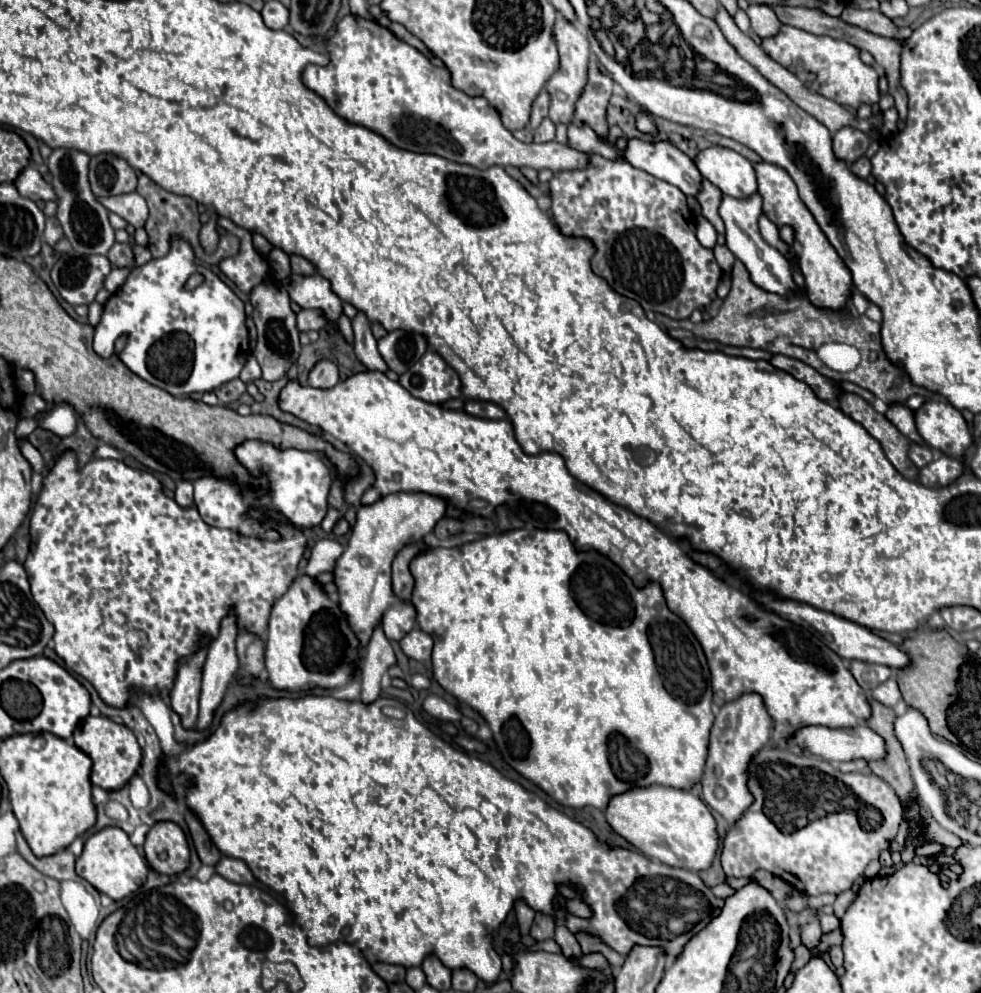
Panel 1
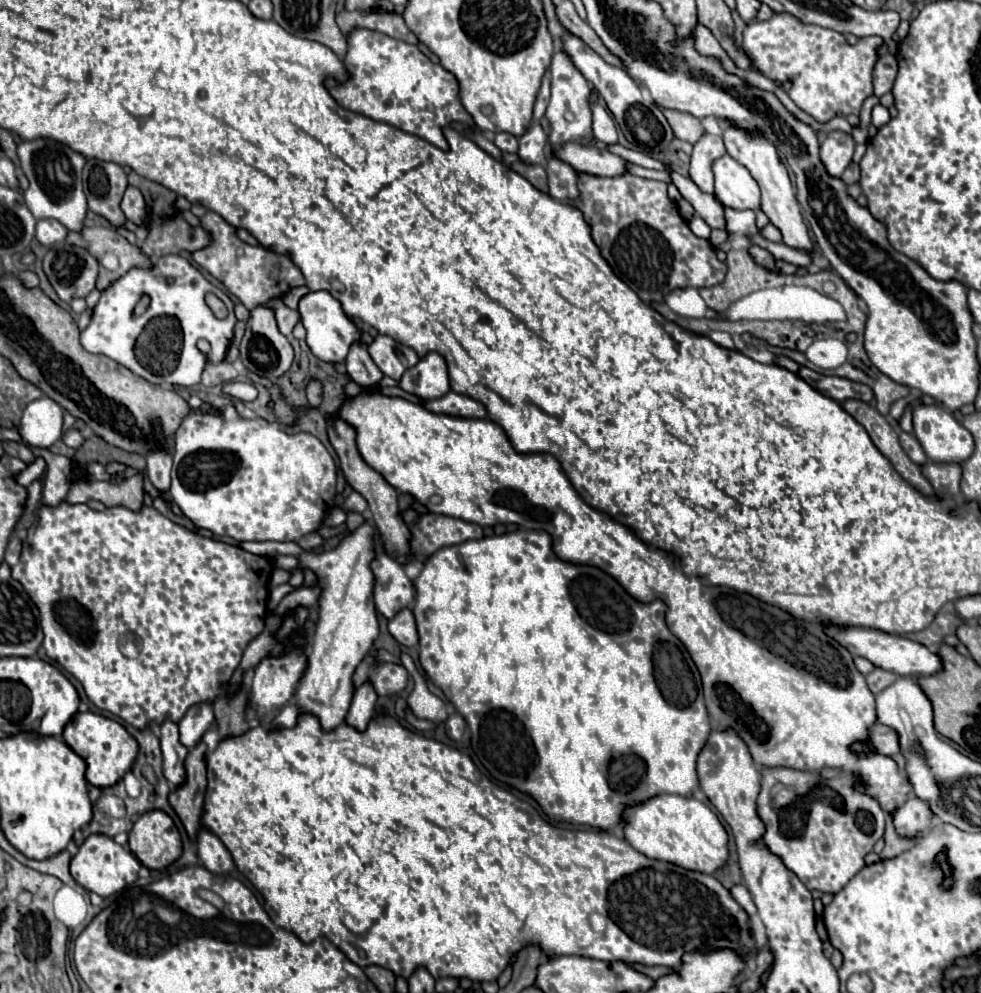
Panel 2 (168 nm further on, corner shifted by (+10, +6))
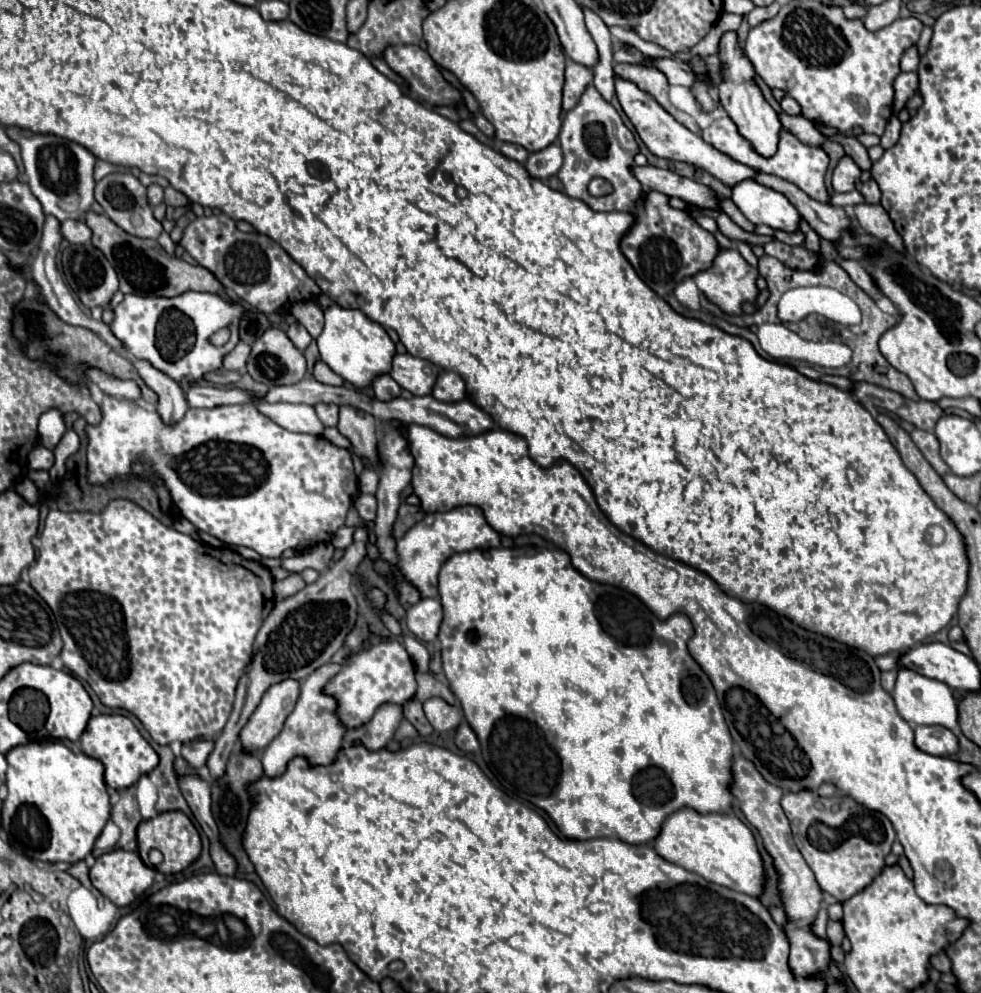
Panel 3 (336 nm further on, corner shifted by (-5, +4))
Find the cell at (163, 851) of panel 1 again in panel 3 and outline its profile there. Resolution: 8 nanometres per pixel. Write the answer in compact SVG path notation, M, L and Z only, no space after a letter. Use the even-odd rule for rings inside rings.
M179 810L173 812L161 812L151 820L143 820L139 824L137 830L137 842L139 842L139 856L143 858L145 864L149 864L147 856L149 850L159 850L163 854L163 862L157 866L159 872L163 874L175 874L181 872L183 868L187 868L191 862L197 860L197 856L201 854L201 840L199 840L199 832L193 826L193 822Z

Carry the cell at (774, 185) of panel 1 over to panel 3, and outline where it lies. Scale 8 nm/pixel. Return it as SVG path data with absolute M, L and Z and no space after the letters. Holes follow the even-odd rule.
M735 32L723 34L723 38L719 42L719 58L723 62L723 76L721 76L719 84L717 84L721 106L725 108L725 112L735 122L739 134L753 146L753 150L759 156L763 156L763 158L775 156L783 124L781 124L777 112L765 102L761 90L755 86L755 82L753 82L753 76L755 76L753 64L747 60L743 50L739 50L737 34Z

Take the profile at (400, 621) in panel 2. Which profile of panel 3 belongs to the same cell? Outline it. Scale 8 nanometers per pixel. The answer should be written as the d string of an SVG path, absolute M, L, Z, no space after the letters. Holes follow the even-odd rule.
M421 598L415 606L407 610L407 628L421 640L433 642L443 620L441 604L437 598Z

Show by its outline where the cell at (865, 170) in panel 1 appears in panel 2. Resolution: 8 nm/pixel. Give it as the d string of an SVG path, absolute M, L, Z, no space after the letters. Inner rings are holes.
M850 164L850 166L844 170L844 174L842 174L842 182L848 184L848 186L852 186L852 184L856 184L858 180L860 180L860 168L858 168L858 164Z

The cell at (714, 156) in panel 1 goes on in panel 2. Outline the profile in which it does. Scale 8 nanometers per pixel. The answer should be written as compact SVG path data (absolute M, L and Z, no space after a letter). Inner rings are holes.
M724 154L714 164L714 196L716 200L732 210L760 210L760 188L750 172Z

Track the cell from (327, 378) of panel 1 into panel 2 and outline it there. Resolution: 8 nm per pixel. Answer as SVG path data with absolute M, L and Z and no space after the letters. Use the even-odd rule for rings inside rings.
M312 380L308 384L308 388L306 388L306 394L308 394L308 404L312 408L318 408L320 402L322 402L322 384L316 382L316 380Z

